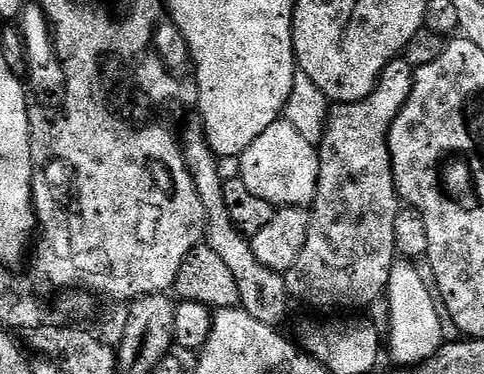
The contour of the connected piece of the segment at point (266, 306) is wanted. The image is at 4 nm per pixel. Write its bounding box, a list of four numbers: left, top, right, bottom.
[181,119,293,326]

